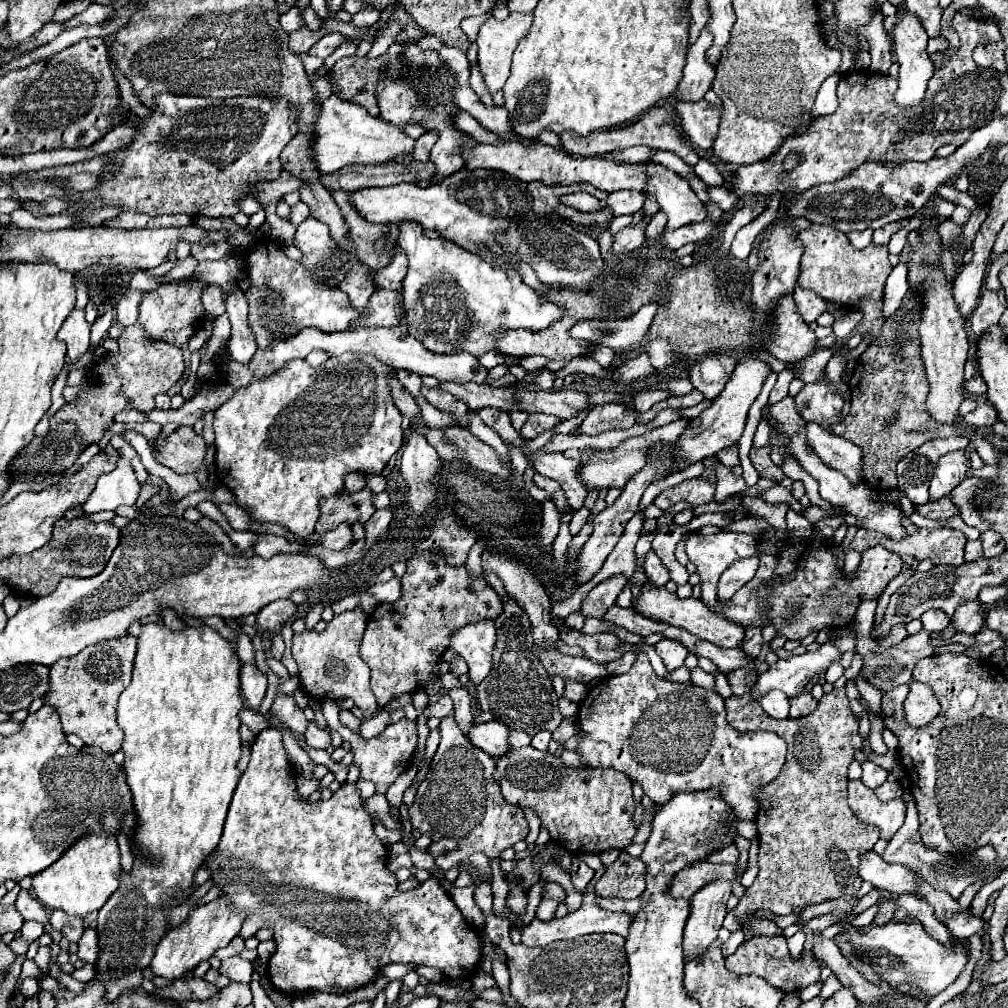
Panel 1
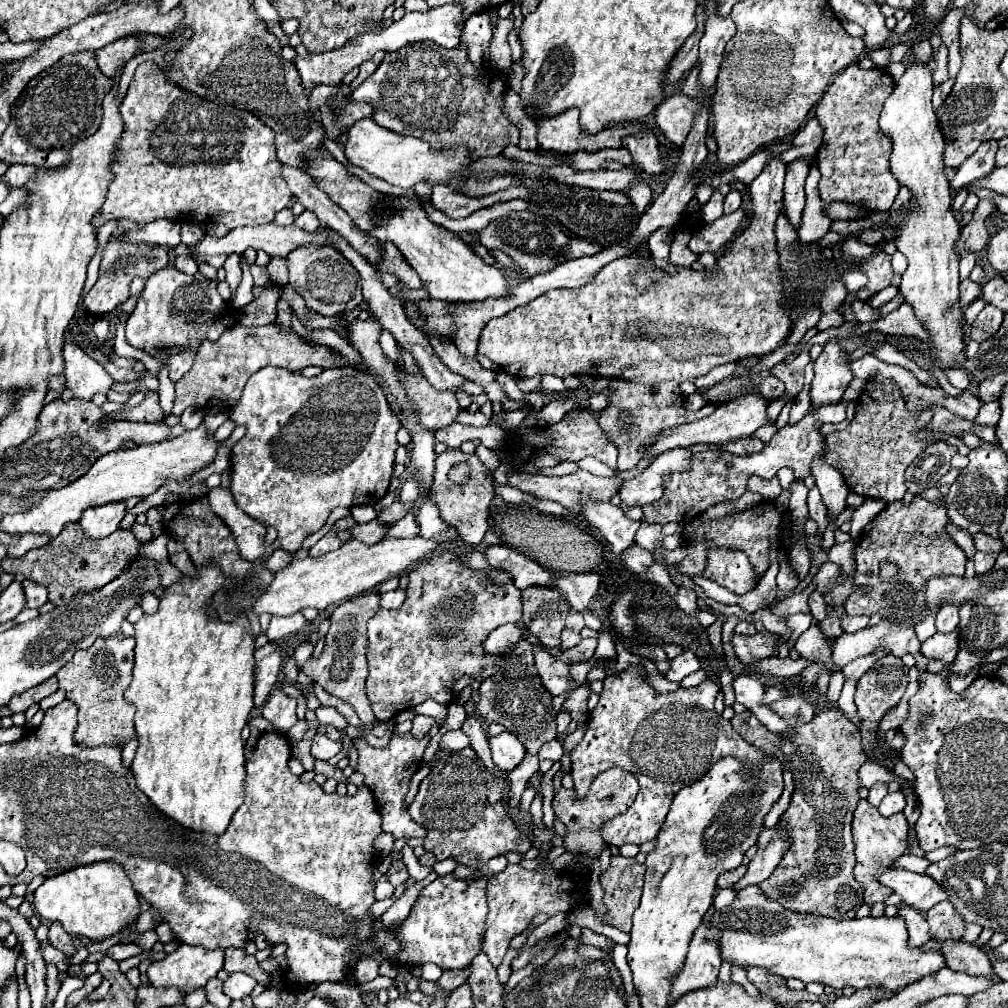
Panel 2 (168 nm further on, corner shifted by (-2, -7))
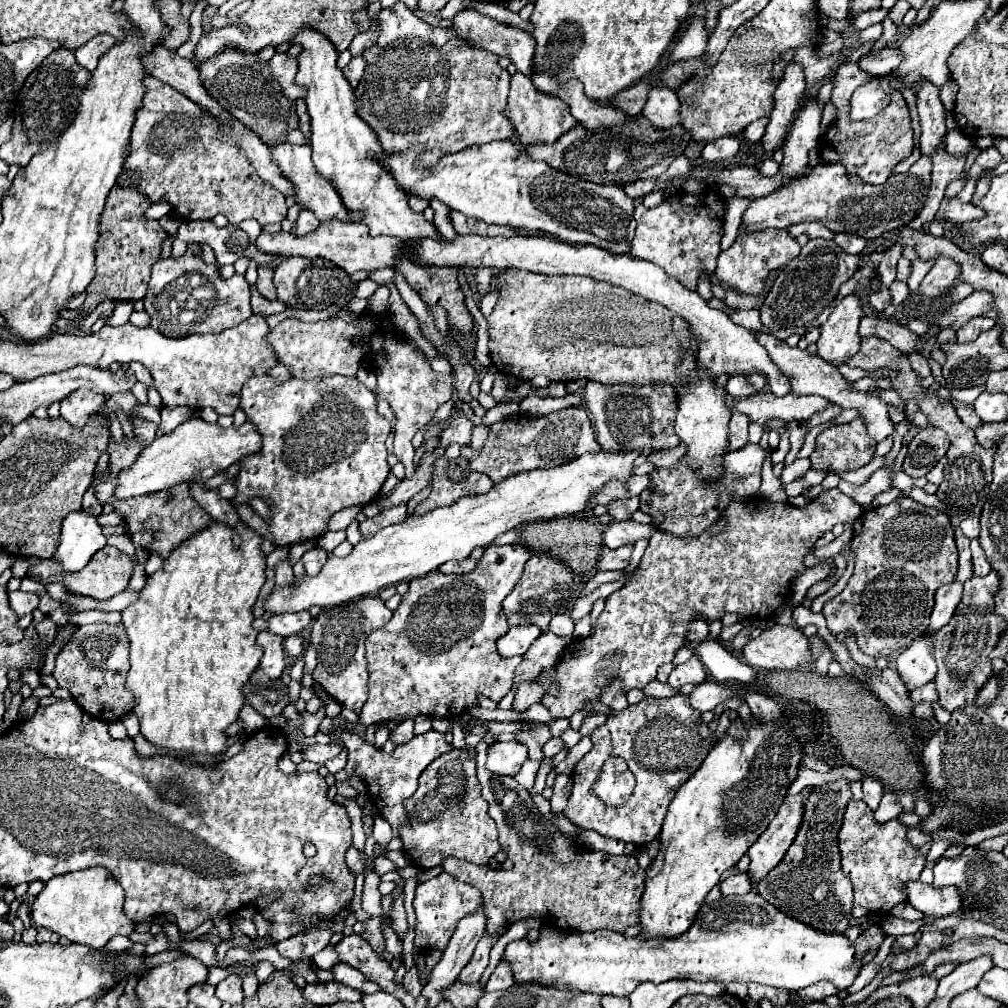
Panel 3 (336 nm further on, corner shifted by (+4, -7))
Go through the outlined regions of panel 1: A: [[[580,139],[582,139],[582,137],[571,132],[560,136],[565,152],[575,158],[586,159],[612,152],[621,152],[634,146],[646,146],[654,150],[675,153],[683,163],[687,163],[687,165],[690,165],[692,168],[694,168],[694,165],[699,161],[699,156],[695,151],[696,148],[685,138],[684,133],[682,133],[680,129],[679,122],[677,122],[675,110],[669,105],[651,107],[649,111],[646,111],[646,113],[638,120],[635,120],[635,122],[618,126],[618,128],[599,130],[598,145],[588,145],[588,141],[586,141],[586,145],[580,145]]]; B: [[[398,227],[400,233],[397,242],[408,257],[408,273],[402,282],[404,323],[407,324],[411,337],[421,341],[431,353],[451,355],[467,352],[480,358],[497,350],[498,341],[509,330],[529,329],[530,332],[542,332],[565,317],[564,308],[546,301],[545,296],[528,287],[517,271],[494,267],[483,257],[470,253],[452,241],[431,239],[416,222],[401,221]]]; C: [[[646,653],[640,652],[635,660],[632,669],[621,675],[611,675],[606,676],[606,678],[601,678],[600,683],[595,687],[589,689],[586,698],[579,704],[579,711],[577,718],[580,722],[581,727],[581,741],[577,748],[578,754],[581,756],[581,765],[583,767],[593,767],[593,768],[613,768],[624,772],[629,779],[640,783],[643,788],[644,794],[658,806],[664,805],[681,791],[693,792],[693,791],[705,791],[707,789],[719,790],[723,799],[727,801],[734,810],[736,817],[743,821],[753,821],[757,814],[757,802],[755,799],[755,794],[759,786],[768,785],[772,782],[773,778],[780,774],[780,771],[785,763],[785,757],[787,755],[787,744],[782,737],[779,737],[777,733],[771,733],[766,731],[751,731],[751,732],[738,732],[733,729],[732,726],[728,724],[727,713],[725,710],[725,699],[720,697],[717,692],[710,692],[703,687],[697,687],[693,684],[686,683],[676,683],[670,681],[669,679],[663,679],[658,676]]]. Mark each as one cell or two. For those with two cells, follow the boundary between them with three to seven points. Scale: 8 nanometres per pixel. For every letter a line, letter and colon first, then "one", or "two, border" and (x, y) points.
A: one
B: one
C: one

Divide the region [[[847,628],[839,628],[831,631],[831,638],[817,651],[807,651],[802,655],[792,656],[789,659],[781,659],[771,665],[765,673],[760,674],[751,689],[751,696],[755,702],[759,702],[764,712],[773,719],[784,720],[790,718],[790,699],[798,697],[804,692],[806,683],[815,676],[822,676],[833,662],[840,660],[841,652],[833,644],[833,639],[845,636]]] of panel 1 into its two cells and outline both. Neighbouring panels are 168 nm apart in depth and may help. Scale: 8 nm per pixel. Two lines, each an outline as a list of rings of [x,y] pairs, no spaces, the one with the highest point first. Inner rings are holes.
[[[839,628],[831,631],[831,638],[824,643],[817,651],[807,651],[802,655],[792,656],[789,659],[781,659],[771,665],[765,673],[760,674],[755,681],[754,687],[751,689],[751,696],[755,702],[759,702],[759,698],[765,697],[766,693],[773,690],[783,692],[789,699],[798,697],[804,692],[806,683],[810,682],[815,676],[822,676],[833,662],[840,660],[841,652],[833,644],[833,639],[838,636],[845,636],[847,628]]]
[[[773,690],[759,698],[759,704],[764,712],[773,719],[784,720],[790,718],[790,699],[783,692]]]

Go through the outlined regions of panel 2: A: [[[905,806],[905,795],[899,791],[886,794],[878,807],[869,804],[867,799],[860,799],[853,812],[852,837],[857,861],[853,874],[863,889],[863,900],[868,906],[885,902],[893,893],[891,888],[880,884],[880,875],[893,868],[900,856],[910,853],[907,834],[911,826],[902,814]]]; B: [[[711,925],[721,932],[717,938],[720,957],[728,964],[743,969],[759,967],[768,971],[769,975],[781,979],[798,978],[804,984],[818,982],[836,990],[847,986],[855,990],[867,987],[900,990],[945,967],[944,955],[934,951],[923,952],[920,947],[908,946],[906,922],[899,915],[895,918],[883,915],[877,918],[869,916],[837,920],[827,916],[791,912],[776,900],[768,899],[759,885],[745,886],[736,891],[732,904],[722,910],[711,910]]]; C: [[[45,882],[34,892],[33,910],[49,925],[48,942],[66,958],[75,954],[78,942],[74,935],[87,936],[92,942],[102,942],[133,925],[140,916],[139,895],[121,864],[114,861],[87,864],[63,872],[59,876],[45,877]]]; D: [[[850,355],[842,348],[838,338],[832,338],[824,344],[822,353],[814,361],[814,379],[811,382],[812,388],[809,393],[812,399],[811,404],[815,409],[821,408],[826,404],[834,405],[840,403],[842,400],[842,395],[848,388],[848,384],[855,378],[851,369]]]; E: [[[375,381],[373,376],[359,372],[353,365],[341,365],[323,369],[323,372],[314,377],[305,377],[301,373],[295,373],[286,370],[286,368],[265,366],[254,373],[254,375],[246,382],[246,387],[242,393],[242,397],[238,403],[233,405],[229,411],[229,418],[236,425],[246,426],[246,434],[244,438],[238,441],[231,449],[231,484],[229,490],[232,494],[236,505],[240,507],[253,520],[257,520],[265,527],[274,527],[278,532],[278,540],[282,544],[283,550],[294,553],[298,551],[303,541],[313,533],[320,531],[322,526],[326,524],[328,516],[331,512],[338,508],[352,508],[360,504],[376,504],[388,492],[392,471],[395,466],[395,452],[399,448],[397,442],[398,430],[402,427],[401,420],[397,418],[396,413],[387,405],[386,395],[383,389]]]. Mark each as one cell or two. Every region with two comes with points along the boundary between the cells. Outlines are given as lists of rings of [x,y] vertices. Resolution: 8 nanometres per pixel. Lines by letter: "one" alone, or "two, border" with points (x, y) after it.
A: two, border (877, 807), (876, 809), (886, 817), (893, 813), (901, 813)
B: one
C: two, border (48, 924), (51, 921), (57, 921), (72, 935)
D: one
E: one

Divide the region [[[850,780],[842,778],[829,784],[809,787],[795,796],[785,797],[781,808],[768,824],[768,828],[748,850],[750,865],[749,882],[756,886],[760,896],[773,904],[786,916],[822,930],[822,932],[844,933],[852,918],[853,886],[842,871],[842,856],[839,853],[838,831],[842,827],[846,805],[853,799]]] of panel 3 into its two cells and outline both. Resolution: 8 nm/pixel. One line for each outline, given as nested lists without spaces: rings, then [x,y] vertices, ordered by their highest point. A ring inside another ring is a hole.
[[[842,778],[829,784],[809,787],[800,829],[782,861],[762,880],[756,889],[760,896],[786,916],[822,930],[844,933],[852,918],[853,886],[842,871],[838,831],[842,827],[846,805],[853,799],[850,780]]]
[[[803,789],[795,796],[785,797],[768,828],[748,850],[750,868],[747,874],[750,883],[756,885],[784,858],[800,829],[807,795],[808,790]]]

